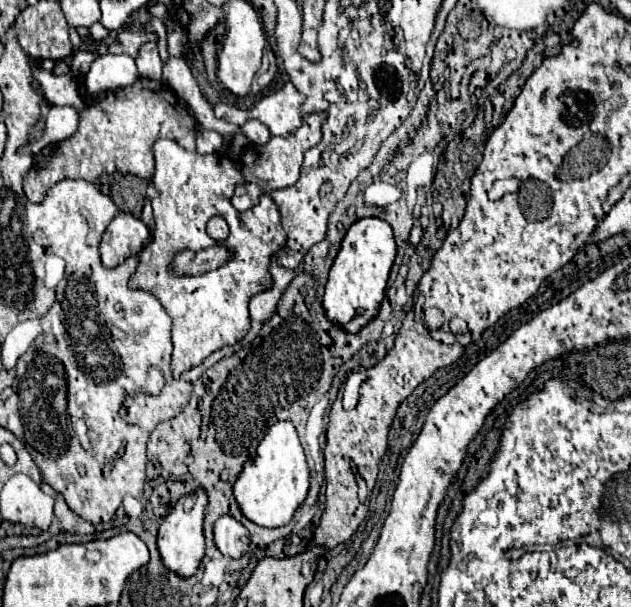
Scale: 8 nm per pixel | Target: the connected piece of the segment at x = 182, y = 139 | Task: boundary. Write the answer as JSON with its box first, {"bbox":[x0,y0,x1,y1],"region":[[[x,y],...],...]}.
{"bbox":[22,78,196,203],"region":[[[140,78],[134,85],[114,89],[98,103],[86,105],[80,111],[78,131],[54,145],[42,169],[32,167],[24,175],[22,185],[26,197],[38,203],[44,199],[46,191],[62,179],[86,179],[94,185],[108,187],[114,171],[148,179],[154,175],[152,145],[158,137],[174,139],[184,149],[196,151],[196,121],[186,111],[186,105],[182,107],[178,97],[164,86],[161,82],[157,85],[156,81]]]}

